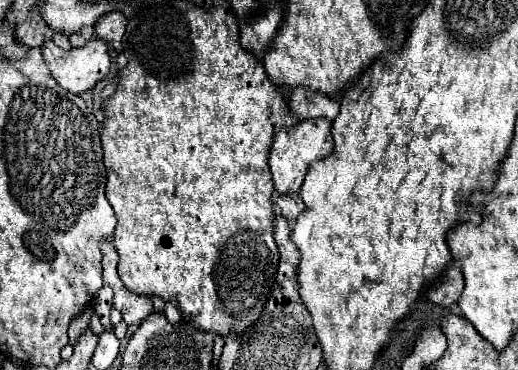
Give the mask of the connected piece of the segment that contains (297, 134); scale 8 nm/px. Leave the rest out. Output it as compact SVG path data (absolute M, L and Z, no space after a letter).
M329 118L303 120L291 128L277 128L273 132L273 144L271 144L271 154L269 154L269 168L273 174L275 190L279 194L299 192L299 188L303 184L303 176L307 172L307 164L327 156L329 152L333 152L331 120Z

